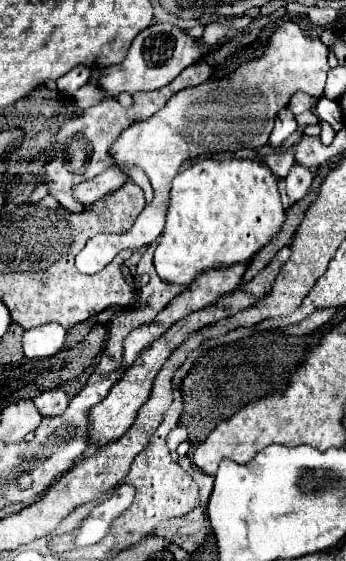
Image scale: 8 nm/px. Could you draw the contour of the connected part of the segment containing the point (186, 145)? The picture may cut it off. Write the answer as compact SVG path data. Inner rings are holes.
M283 23L283 25L279 25L275 29L271 39L265 43L261 57L249 59L247 63L243 63L231 75L227 75L223 79L209 79L209 81L205 81L201 85L187 87L187 89L175 93L151 119L135 121L135 125L125 129L121 133L121 137L113 143L111 155L115 159L115 165L119 165L123 171L127 171L127 167L131 167L131 165L137 165L147 173L147 177L149 177L149 181L153 185L153 193L155 193L153 203L143 207L143 211L135 219L135 223L131 225L131 229L127 229L125 233L100 233L90 238L85 247L79 251L79 255L77 255L77 269L83 271L83 273L97 273L121 249L143 249L151 241L155 241L159 237L159 233L163 231L165 213L167 213L167 205L169 205L171 181L177 175L181 163L185 163L189 159L197 159L201 155L217 153L217 151L233 151L233 149L243 149L243 147L255 149L255 147L267 145L271 129L273 129L275 115L289 103L291 95L295 91L323 95L327 71L329 71L327 45L319 37L307 37L299 25Z

